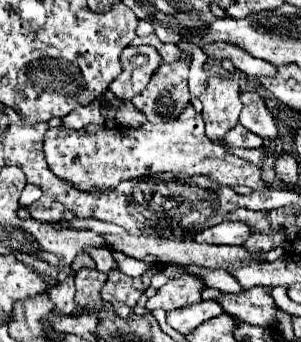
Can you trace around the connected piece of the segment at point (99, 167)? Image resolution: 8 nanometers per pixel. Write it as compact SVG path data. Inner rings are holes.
M188 106L176 122L150 124L144 122L140 128L112 128L88 126L84 130L70 130L66 126L50 128L44 136L44 152L50 170L72 182L80 190L106 192L114 190L122 180L152 176L160 172L184 174L184 176L208 176L222 186L248 186L256 192L268 192L270 186L262 180L262 170L252 162L246 162L234 154L228 154L222 142L212 142L204 132L202 116Z

